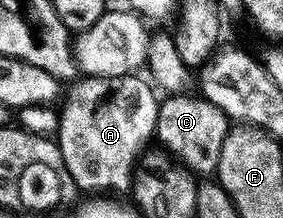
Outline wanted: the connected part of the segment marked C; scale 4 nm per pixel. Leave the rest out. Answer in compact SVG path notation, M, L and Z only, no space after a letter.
M189 92L171 94L157 108L156 135L163 136L169 147L177 149L191 166L189 168L192 173L197 176L209 176L216 171L219 152L230 128L230 117L216 102L205 96L192 98Z

